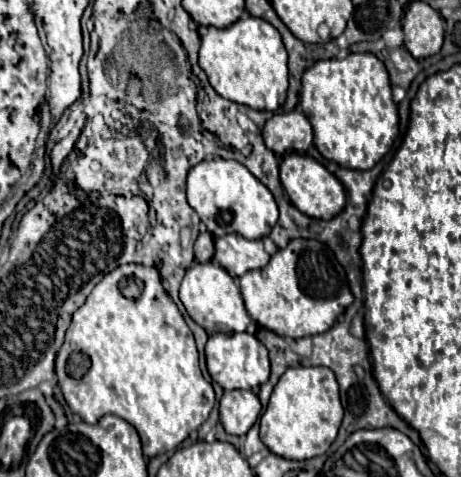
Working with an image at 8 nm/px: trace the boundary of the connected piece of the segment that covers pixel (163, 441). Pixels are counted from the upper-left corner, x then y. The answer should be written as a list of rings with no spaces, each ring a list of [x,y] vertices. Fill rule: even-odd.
[[[120,266],[96,284],[84,306],[80,306],[72,316],[66,340],[56,356],[56,376],[62,396],[74,414],[78,414],[88,424],[98,422],[106,414],[124,418],[138,430],[146,458],[172,452],[180,442],[188,438],[192,430],[198,430],[204,424],[216,402],[212,384],[208,384],[200,372],[194,336],[186,326],[178,306],[164,292],[160,272],[154,266]],[[134,280],[140,280],[144,284],[136,300],[124,296],[122,292],[124,282],[126,288],[132,288]]]

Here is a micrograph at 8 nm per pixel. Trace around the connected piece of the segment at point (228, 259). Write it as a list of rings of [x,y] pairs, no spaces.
[[[226,234],[216,238],[214,262],[218,262],[232,278],[240,278],[244,272],[262,268],[270,260],[262,240],[246,240],[240,234]]]

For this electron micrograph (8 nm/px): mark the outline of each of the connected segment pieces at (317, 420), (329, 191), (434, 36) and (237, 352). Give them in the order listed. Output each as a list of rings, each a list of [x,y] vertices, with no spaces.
[[[324,366],[288,368],[274,386],[270,402],[260,416],[260,440],[280,458],[308,460],[330,448],[338,434],[342,414],[338,382],[332,370],[326,370]]]
[[[290,154],[282,160],[280,164],[280,182],[290,198],[290,202],[306,216],[310,218],[320,218],[320,220],[330,220],[336,214],[342,212],[346,204],[346,192],[344,186],[336,176],[332,176],[322,164],[318,164],[310,156],[300,156],[300,154]]]
[[[412,2],[402,20],[404,46],[414,58],[438,54],[444,40],[444,20],[426,2]]]
[[[212,334],[206,342],[206,368],[214,382],[218,382],[224,390],[258,390],[270,376],[268,350],[260,344],[260,340],[252,334]]]

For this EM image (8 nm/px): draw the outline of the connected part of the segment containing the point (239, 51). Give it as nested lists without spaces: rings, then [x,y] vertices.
[[[244,16],[238,22],[234,22],[228,28],[208,28],[208,32],[202,36],[202,46],[200,46],[200,68],[206,72],[208,82],[212,88],[226,100],[250,106],[254,110],[268,110],[274,112],[278,110],[284,100],[286,100],[286,90],[288,90],[288,54],[282,44],[280,32],[268,24],[262,18],[254,16]]]

